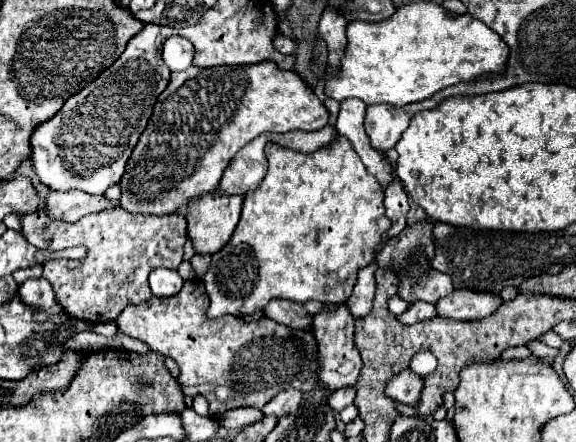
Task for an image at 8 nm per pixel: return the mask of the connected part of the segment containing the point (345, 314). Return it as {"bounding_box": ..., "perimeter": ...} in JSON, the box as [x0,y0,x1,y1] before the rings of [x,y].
{"bounding_box":[314,303,362,389],"perimeter":[[[346,303],[328,305],[328,307],[330,309],[324,309],[318,315],[314,315],[314,335],[318,339],[318,359],[320,359],[320,383],[330,389],[350,387],[356,383],[362,369],[360,353],[352,343],[356,319]]]}

